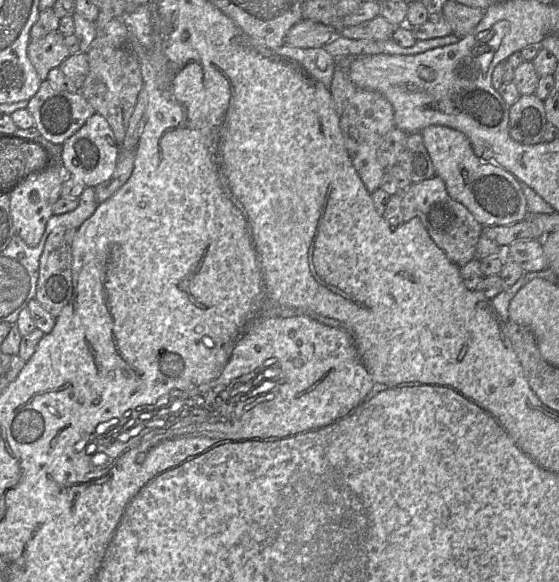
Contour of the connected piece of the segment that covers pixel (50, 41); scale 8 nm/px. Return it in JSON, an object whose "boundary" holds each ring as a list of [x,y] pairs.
{"boundary":[[[58,31],[30,40],[27,55],[41,81],[47,80],[49,71],[70,56],[64,36]]]}

